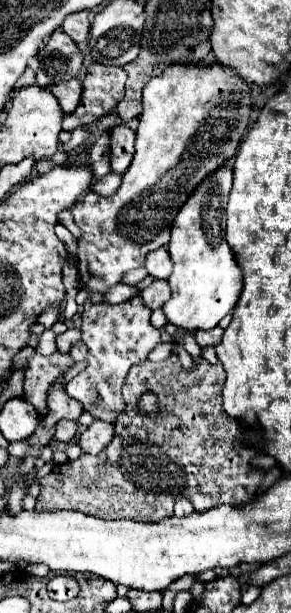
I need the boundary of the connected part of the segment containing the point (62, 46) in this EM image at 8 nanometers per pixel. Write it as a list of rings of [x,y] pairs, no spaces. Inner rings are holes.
[[[56,29],[40,49],[38,61],[36,83],[46,87],[76,77],[82,67],[82,51],[62,29]]]

